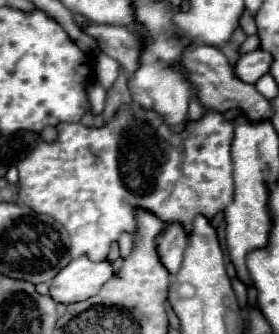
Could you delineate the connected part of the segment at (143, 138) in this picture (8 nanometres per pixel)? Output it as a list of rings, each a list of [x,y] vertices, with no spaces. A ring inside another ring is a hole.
[[[123,104],[117,110],[117,114],[99,128],[83,126],[79,122],[57,124],[59,136],[55,142],[45,142],[39,136],[37,146],[23,160],[17,162],[19,200],[23,204],[31,206],[35,212],[47,214],[47,216],[59,220],[59,224],[63,224],[63,228],[67,228],[67,232],[71,236],[71,256],[73,258],[87,256],[89,260],[107,260],[109,252],[111,252],[111,244],[117,242],[123,232],[135,234],[135,208],[147,208],[147,212],[155,212],[155,216],[159,216],[159,220],[163,220],[165,226],[171,226],[173,222],[177,222],[183,226],[185,234],[191,234],[191,224],[193,224],[195,216],[207,216],[207,220],[213,220],[219,212],[223,212],[227,208],[227,204],[231,204],[231,128],[235,128],[235,124],[231,124],[231,120],[225,120],[223,112],[207,112],[205,110],[199,120],[187,122],[187,132],[179,132],[179,136],[175,136],[175,132],[171,132],[171,128],[167,128],[167,124],[163,124],[163,120],[159,120],[159,116],[155,116],[155,112],[147,112],[145,108],[139,108],[133,104]]]

